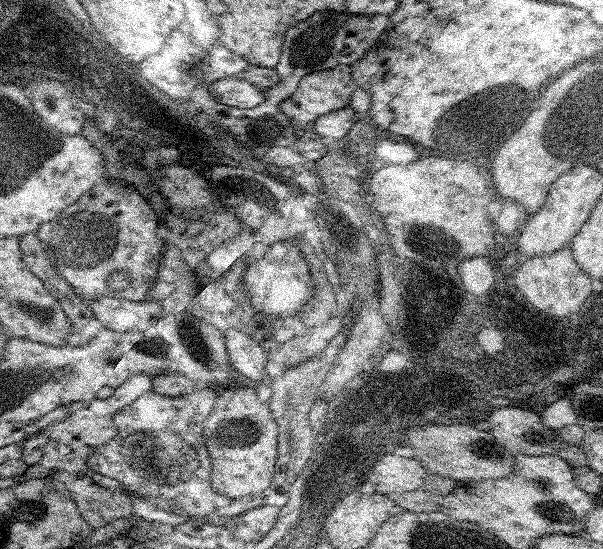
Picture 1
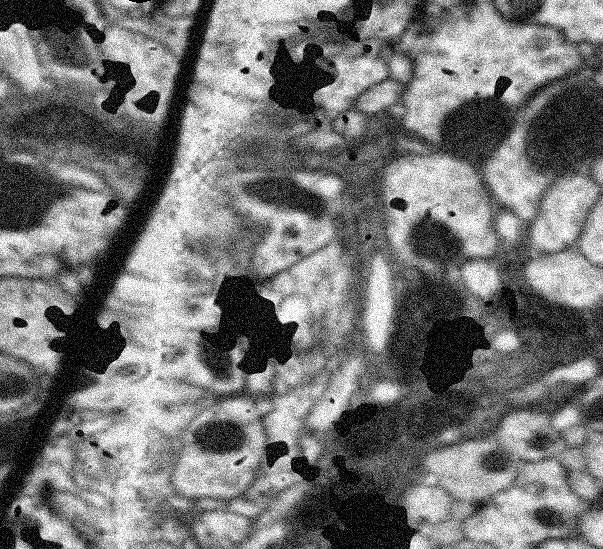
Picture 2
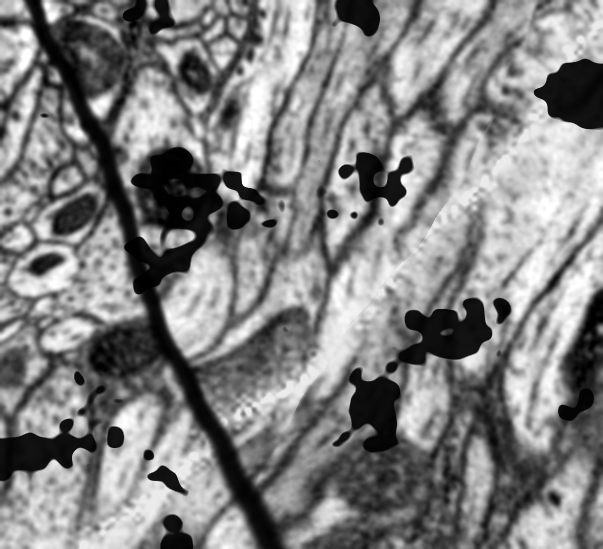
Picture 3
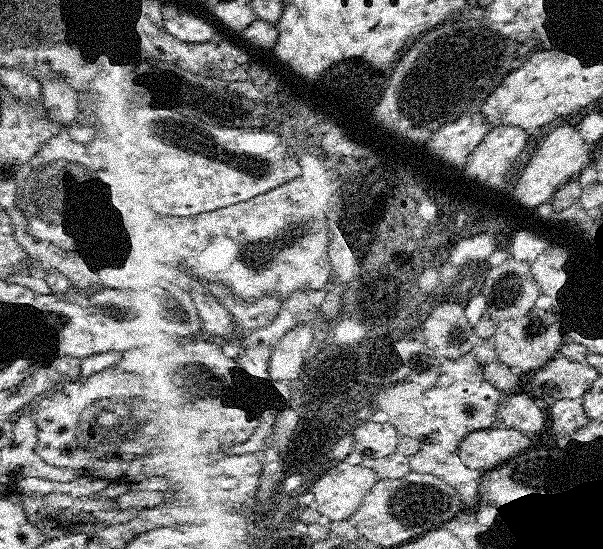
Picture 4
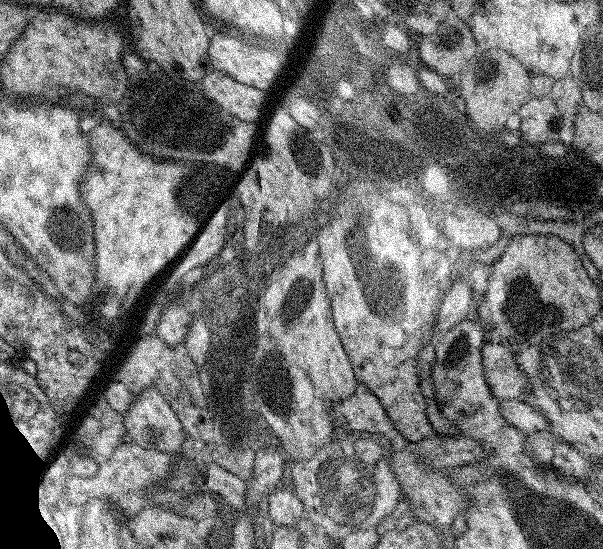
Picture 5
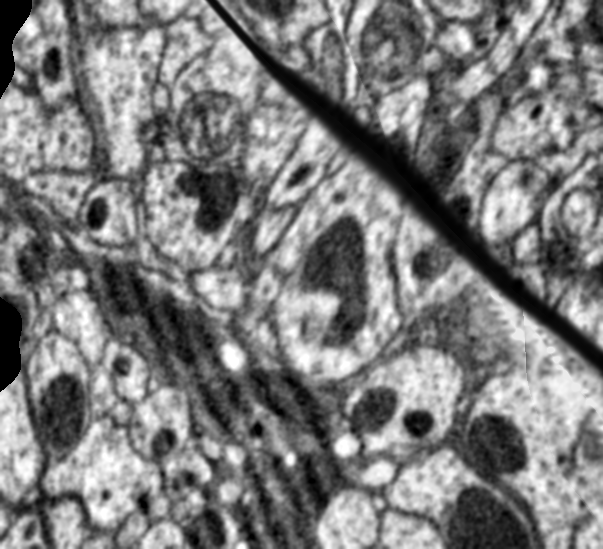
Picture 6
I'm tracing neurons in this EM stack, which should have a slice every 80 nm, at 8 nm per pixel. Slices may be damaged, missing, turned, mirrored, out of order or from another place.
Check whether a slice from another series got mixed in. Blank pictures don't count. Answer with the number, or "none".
3

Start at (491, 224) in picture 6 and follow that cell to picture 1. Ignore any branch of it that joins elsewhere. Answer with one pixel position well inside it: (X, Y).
(236, 93)

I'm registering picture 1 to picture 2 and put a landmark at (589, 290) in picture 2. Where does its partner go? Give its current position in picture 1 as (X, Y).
(573, 295)

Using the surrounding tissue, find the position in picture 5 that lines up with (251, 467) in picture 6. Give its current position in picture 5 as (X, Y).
(382, 70)

